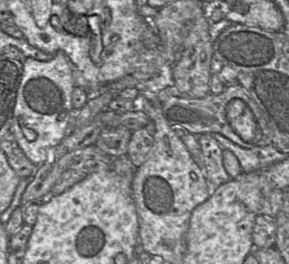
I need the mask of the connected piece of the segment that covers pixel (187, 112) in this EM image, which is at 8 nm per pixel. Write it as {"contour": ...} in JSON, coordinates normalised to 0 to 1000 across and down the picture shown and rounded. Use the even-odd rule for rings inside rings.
{"contour":[[[602,322],[571,330],[543,352],[564,436],[595,485],[630,485],[647,504],[675,515],[699,508],[761,504],[782,523],[796,527],[806,542],[848,561],[872,564],[879,557],[913,557],[941,545],[938,485],[927,473],[924,451],[896,409],[882,379],[858,356],[858,348],[830,322],[782,322],[775,345],[761,356],[720,356],[702,371],[661,371],[637,352],[623,348]],[[803,375],[834,375],[872,420],[882,455],[893,470],[893,492],[882,527],[858,542],[848,538],[796,477],[782,447],[782,402]]]}

